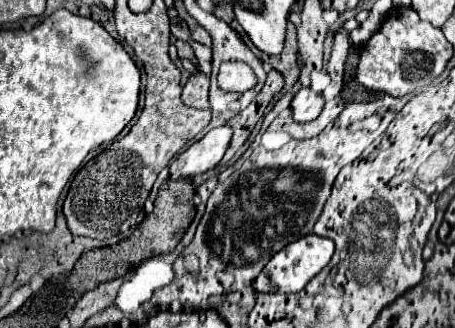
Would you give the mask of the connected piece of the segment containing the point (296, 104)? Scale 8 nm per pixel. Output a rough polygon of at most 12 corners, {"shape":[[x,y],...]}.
{"shape":[[308,87],[290,103],[296,123],[308,123],[320,115],[324,99]]}

